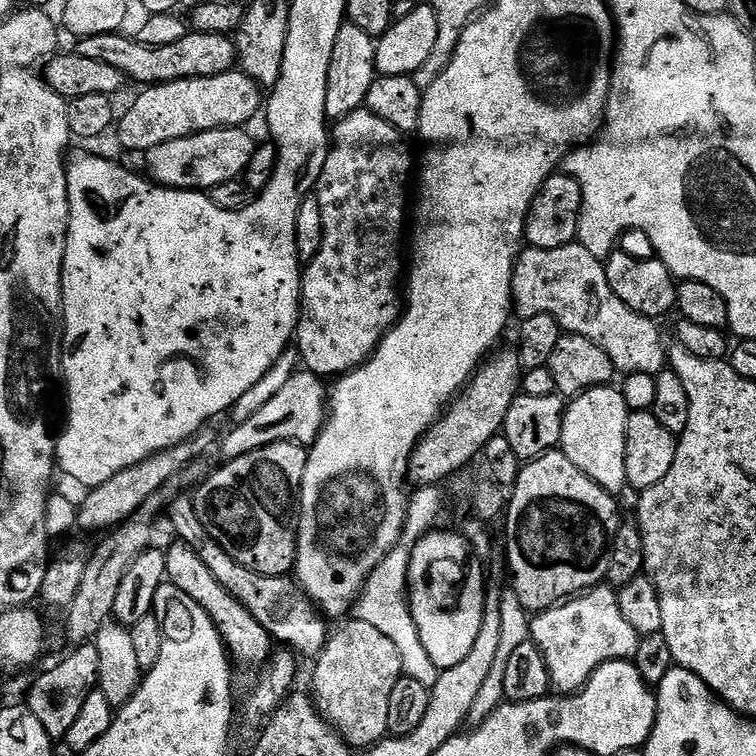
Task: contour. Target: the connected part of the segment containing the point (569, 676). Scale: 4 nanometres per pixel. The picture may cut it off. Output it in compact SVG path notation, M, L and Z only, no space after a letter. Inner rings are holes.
M597 586L565 600L555 608L535 613L530 620L530 639L542 650L550 670L552 688L560 694L575 694L606 662L635 661L640 635L626 622L612 586Z

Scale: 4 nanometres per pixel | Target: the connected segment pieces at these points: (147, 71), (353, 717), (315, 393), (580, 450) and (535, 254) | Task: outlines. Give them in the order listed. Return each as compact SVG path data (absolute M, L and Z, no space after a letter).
M191 30L178 42L170 46L146 46L139 39L124 36L120 32L107 32L85 36L75 45L74 51L82 58L91 58L97 62L106 62L114 66L129 81L137 80L140 86L169 84L175 80L193 80L195 76L217 76L233 71L237 67L236 46L232 36L222 34L202 34Z
M348 618L341 624L344 625L329 635L320 655L315 657L310 695L316 711L349 748L367 750L388 736L390 694L404 675L402 654L368 620Z
M307 370L297 371L295 376L286 382L286 387L266 402L262 410L257 410L246 422L235 425L232 433L219 445L220 452L225 461L237 460L259 448L265 448L278 442L291 440L295 443L310 446L318 439L324 429L324 421L328 419L328 397L325 381L313 372Z
M605 386L602 388L591 388L586 390L580 396L575 397L565 407L564 410L564 421L562 422L562 434L560 435L560 442L558 445L559 451L566 454L566 458L570 458L570 462L574 462L574 466L578 466L578 470L582 470L582 474L586 474L592 481L594 481L598 486L602 486L606 491L613 494L620 494L623 488L627 489L629 487L628 478L626 476L626 422L628 421L628 407L624 401L624 396L620 392L619 387L616 386Z
M578 242L554 250L525 247L516 259L512 279L512 306L515 315L518 314L517 317L534 318L534 314L550 314L559 322L565 333L590 338L594 346L602 346L602 350L610 354L617 373L650 374L656 377L658 373L665 371L666 344L664 348L663 342L660 341L660 328L656 325L659 323L653 317L630 310L630 306L626 306L626 302L622 302L622 298L614 294L602 261L594 258L594 254L590 254L590 250L586 250Z

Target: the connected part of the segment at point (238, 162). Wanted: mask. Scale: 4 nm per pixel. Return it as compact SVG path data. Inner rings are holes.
M219 128L209 132L199 132L193 136L183 136L152 148L146 154L146 160L152 167L151 179L163 187L209 190L227 180L243 177L248 171L248 163L257 147L257 141L252 141L248 130Z

